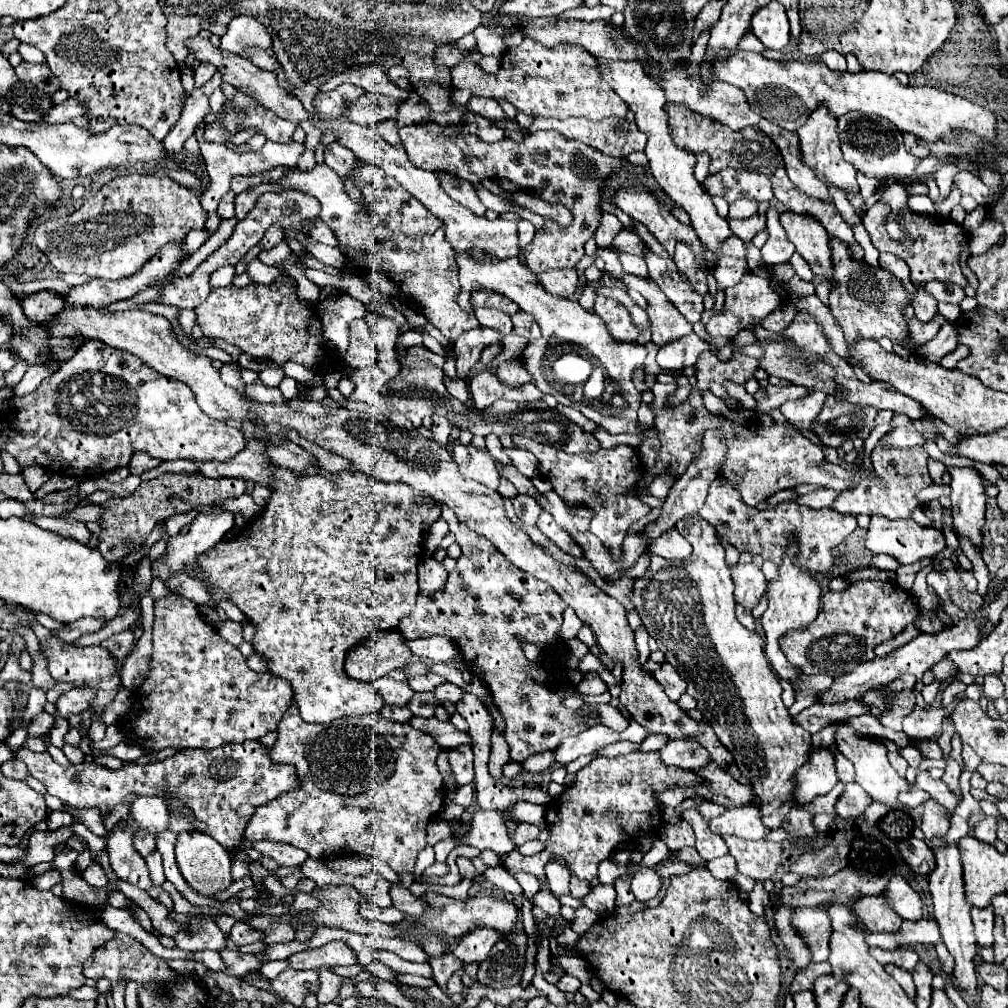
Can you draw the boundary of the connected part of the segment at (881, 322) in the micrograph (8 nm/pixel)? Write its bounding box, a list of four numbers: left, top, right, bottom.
[829,238,913,348]

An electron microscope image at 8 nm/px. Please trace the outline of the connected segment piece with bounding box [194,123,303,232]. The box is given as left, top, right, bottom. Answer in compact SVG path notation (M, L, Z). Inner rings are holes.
M204 123L199 124L197 130L195 130L194 137L199 144L199 152L205 160L205 168L207 168L207 174L209 174L209 188L207 192L201 194L201 206L209 212L209 220L205 224L207 230L215 232L217 226L219 226L219 216L215 214L215 208L221 200L221 196L225 192L229 192L229 184L231 184L231 178L237 176L237 174L243 174L243 176L253 176L253 174L261 174L261 172L267 172L271 168L277 168L277 166L297 166L297 160L299 156L303 154L303 144L297 144L297 142L287 142L287 144L279 144L279 142L271 142L267 140L265 146L257 152L245 152L245 154L237 154L233 152L231 148L227 148L225 144L215 144L215 142L205 142L203 137Z

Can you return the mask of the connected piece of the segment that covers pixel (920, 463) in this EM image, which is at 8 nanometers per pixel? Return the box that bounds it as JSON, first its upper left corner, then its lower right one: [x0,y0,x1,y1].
[831,446,931,518]

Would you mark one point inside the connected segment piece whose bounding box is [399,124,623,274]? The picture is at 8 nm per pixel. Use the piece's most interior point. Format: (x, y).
(567, 171)

